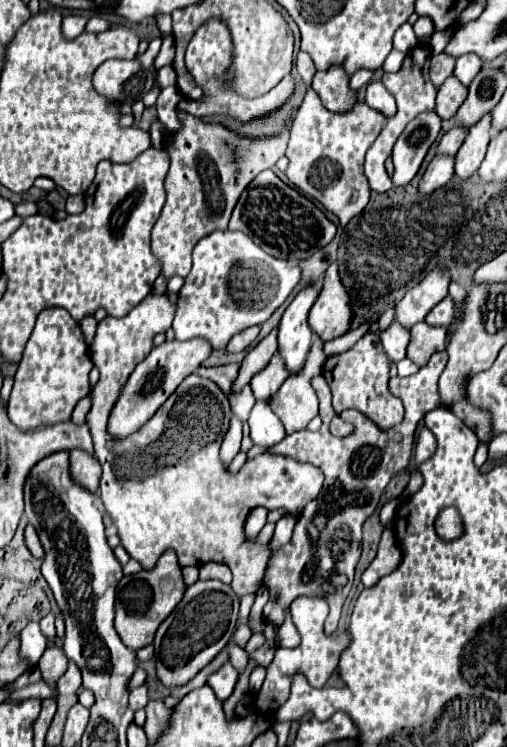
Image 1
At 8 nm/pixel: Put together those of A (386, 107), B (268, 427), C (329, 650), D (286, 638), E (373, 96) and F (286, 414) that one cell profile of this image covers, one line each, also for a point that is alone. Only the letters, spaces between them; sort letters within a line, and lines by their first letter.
A E
B
C
D
F

